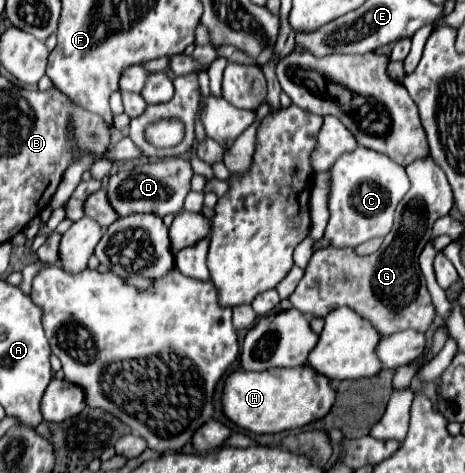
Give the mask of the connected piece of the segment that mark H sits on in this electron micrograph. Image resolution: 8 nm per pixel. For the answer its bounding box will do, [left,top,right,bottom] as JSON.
[222,364,336,434]

